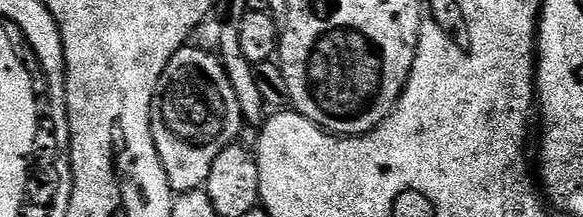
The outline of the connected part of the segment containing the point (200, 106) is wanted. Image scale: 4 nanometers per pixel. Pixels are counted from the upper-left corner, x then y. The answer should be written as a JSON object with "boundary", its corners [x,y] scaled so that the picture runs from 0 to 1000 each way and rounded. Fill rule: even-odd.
{"boundary":[[[319,207],[293,263],[286,318],[280,318],[280,355],[273,355],[273,392],[266,410],[266,447],[259,484],[259,613],[266,650],[266,687],[280,742],[280,779],[286,797],[290,843],[298,885],[316,889],[350,866],[362,797],[362,760],[383,687],[401,673],[413,622],[417,553],[413,507],[401,484],[403,410],[396,410],[396,373],[370,249],[357,253],[333,207]]]}

